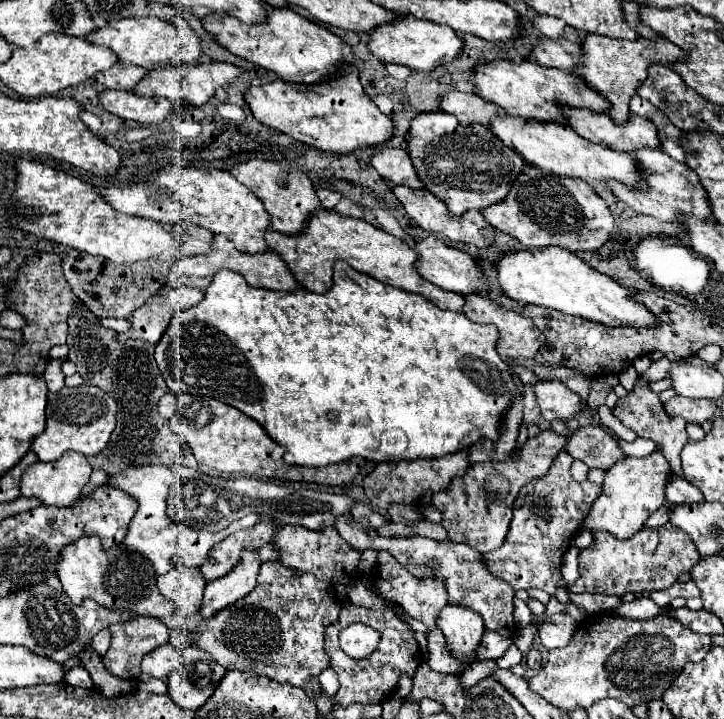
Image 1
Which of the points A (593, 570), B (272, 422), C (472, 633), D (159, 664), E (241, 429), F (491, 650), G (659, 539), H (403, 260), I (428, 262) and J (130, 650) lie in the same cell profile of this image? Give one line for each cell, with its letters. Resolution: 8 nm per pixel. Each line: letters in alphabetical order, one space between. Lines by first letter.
A G
B
C
D
E
F
H
I
J

